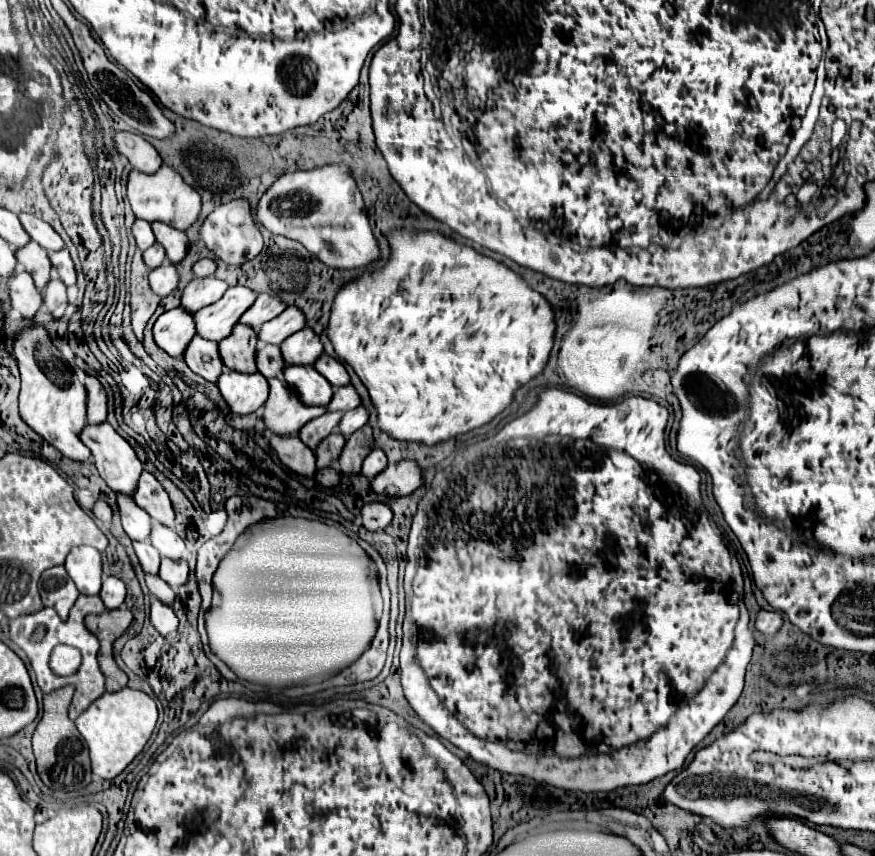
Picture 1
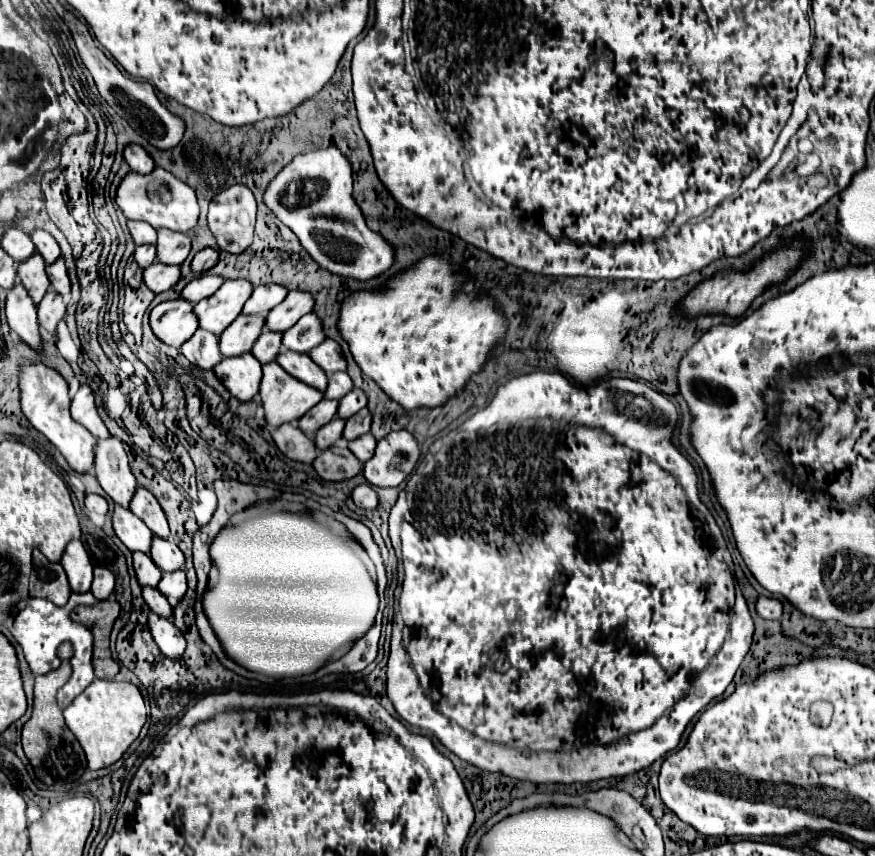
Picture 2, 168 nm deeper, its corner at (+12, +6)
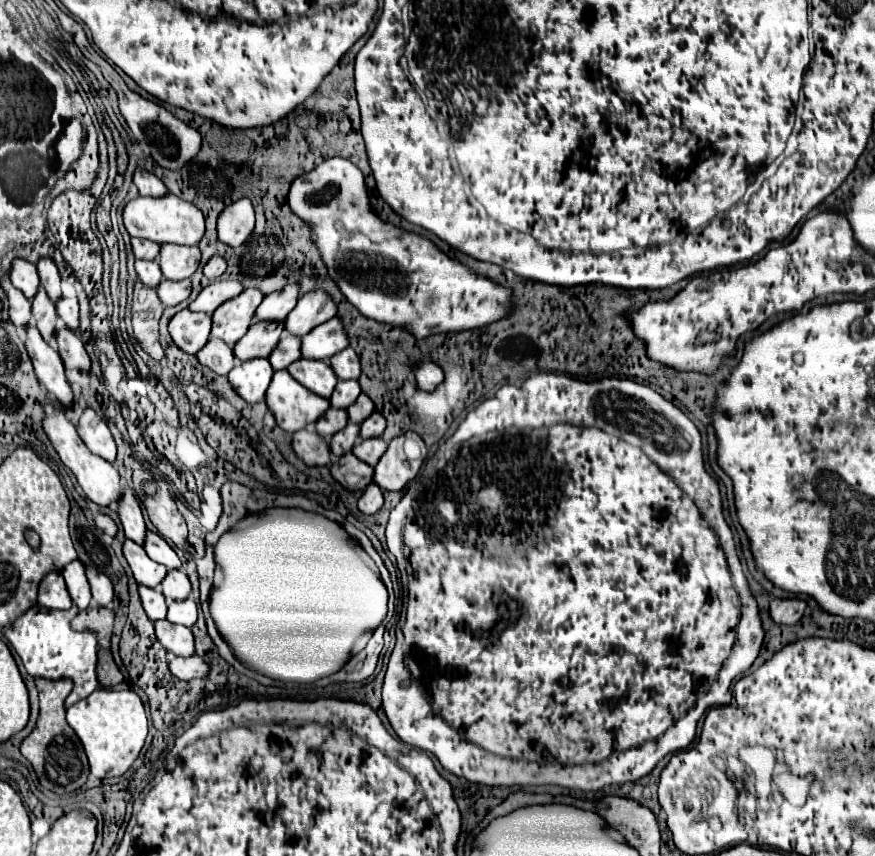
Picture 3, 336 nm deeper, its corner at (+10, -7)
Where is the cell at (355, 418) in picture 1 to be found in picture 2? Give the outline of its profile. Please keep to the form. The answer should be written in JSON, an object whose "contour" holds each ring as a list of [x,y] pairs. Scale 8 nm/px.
{"contour":[[[352,389],[352,393],[348,393],[346,397],[340,399],[340,405],[338,405],[338,413],[336,415],[340,419],[350,419],[362,407],[366,407],[366,395],[360,389]]]}

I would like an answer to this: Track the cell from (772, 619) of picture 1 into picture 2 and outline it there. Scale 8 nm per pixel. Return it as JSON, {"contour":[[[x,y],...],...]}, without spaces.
{"contour":[[[760,597],[756,601],[756,613],[762,619],[780,619],[782,615],[782,603],[774,597]]]}

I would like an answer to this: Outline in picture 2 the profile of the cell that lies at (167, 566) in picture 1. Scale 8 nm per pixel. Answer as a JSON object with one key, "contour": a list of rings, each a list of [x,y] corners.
{"contour":[[[172,571],[172,573],[162,573],[162,579],[158,583],[160,593],[166,595],[166,599],[174,605],[176,601],[180,601],[180,597],[184,597],[186,593],[186,575],[184,571]]]}

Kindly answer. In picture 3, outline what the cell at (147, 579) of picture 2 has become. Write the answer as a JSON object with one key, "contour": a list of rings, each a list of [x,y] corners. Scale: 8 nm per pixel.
{"contour":[[[140,586],[140,598],[142,598],[142,606],[148,614],[150,620],[164,620],[166,618],[166,600],[162,594],[158,594],[156,590],[150,590],[146,586]]]}

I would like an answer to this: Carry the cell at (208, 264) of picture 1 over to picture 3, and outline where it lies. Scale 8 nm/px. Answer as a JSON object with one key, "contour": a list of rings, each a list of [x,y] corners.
{"contour":[[[220,256],[210,258],[210,260],[206,262],[206,266],[204,266],[204,274],[206,274],[206,278],[210,278],[210,280],[218,280],[218,278],[224,274],[224,270],[226,270],[226,260],[220,258]]]}

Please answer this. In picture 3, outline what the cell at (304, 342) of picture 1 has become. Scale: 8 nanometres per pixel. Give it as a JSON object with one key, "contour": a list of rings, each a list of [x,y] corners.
{"contour":[[[332,318],[302,338],[304,358],[328,362],[334,354],[348,348],[348,334],[340,318]]]}

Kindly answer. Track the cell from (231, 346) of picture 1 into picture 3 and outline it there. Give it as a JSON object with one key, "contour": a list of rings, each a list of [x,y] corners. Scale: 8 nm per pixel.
{"contour":[[[256,322],[250,326],[246,336],[234,346],[234,354],[238,360],[252,358],[268,358],[276,348],[280,334],[284,330],[284,322]]]}

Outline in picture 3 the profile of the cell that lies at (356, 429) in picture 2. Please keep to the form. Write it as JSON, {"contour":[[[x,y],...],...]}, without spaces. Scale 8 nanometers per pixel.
{"contour":[[[374,412],[374,414],[370,414],[370,418],[366,418],[362,422],[360,436],[362,438],[376,438],[376,436],[382,436],[384,428],[386,428],[386,418],[380,412]]]}

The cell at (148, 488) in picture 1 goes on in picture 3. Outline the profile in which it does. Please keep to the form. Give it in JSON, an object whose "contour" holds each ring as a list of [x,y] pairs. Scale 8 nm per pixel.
{"contour":[[[148,532],[144,550],[146,550],[146,554],[148,554],[154,562],[164,564],[164,566],[170,568],[170,570],[180,570],[180,568],[182,568],[182,562],[180,562],[180,558],[176,556],[176,552],[168,546],[166,540],[162,540],[162,538],[160,538],[158,534],[154,534],[154,532]]]}

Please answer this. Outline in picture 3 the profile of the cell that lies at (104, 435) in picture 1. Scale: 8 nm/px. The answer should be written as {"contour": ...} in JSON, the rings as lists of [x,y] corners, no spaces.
{"contour":[[[124,488],[124,496],[122,502],[118,502],[118,514],[126,532],[126,538],[144,546],[146,540],[146,524],[144,524],[144,516],[140,510],[138,500],[134,498],[134,492],[130,488]]]}

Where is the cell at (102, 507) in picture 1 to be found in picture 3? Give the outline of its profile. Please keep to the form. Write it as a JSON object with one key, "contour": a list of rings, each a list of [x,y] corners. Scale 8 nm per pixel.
{"contour":[[[96,514],[94,522],[96,522],[96,526],[98,526],[98,528],[102,528],[106,534],[116,536],[118,528],[116,528],[116,522],[114,522],[110,516],[106,516],[106,514]]]}

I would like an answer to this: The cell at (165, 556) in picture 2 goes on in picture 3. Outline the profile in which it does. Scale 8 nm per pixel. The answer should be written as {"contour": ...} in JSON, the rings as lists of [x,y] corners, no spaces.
{"contour":[[[170,570],[162,582],[162,594],[166,596],[166,600],[180,602],[180,600],[186,600],[190,596],[190,592],[192,592],[192,586],[190,586],[188,576],[182,570],[178,570],[178,572]]]}

